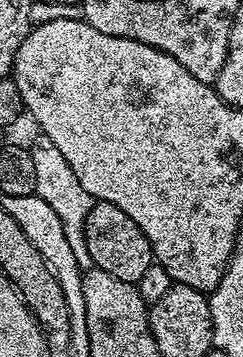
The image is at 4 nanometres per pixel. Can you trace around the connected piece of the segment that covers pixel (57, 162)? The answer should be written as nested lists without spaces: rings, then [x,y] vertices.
[[[35,135],[34,144],[29,145],[32,154],[32,163],[36,165],[36,195],[48,202],[56,212],[60,223],[64,228],[64,235],[72,248],[73,257],[82,270],[89,270],[94,267],[92,254],[88,254],[88,242],[86,241],[86,219],[95,204],[94,197],[80,186],[76,174],[72,174],[72,166],[64,162],[64,154],[52,146],[50,139],[44,135]]]

